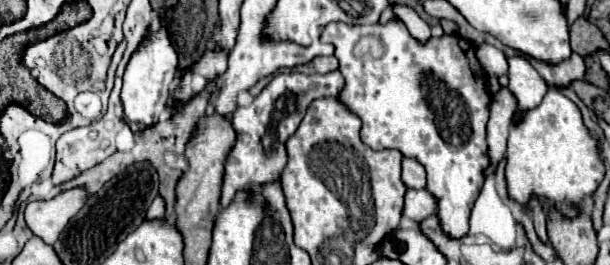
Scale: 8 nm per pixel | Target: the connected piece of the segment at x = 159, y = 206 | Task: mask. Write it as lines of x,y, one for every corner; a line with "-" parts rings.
160,197
154,199
154,203
150,205
150,209
147,209
146,219
152,221
152,219
162,219
164,217
164,201
160,201

